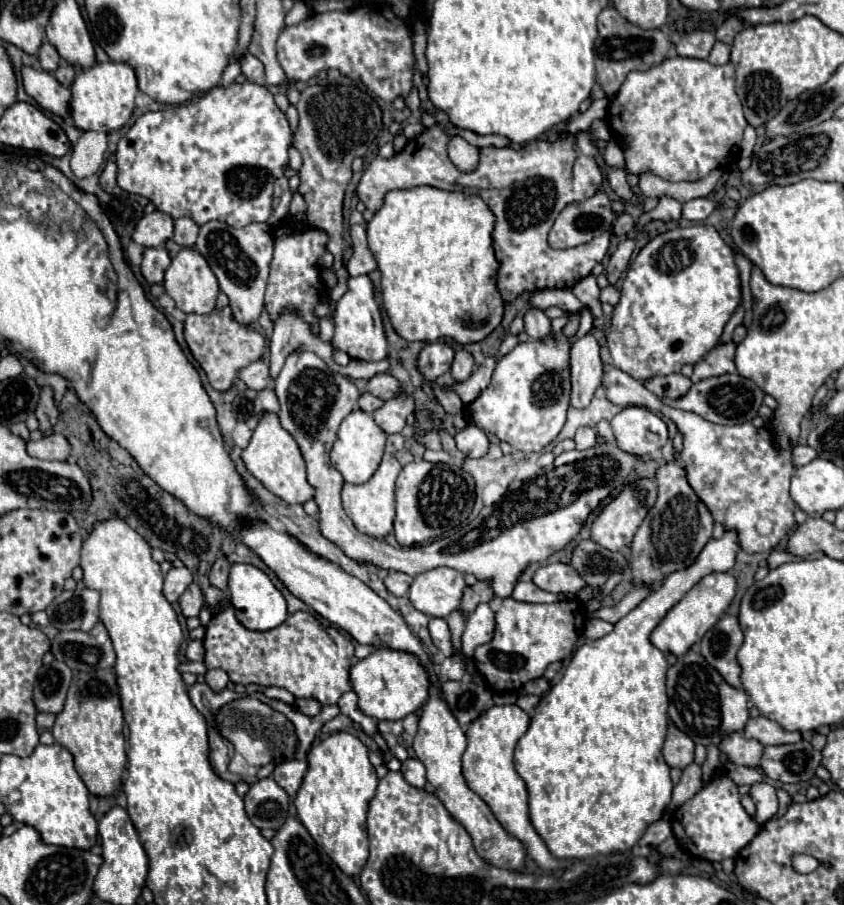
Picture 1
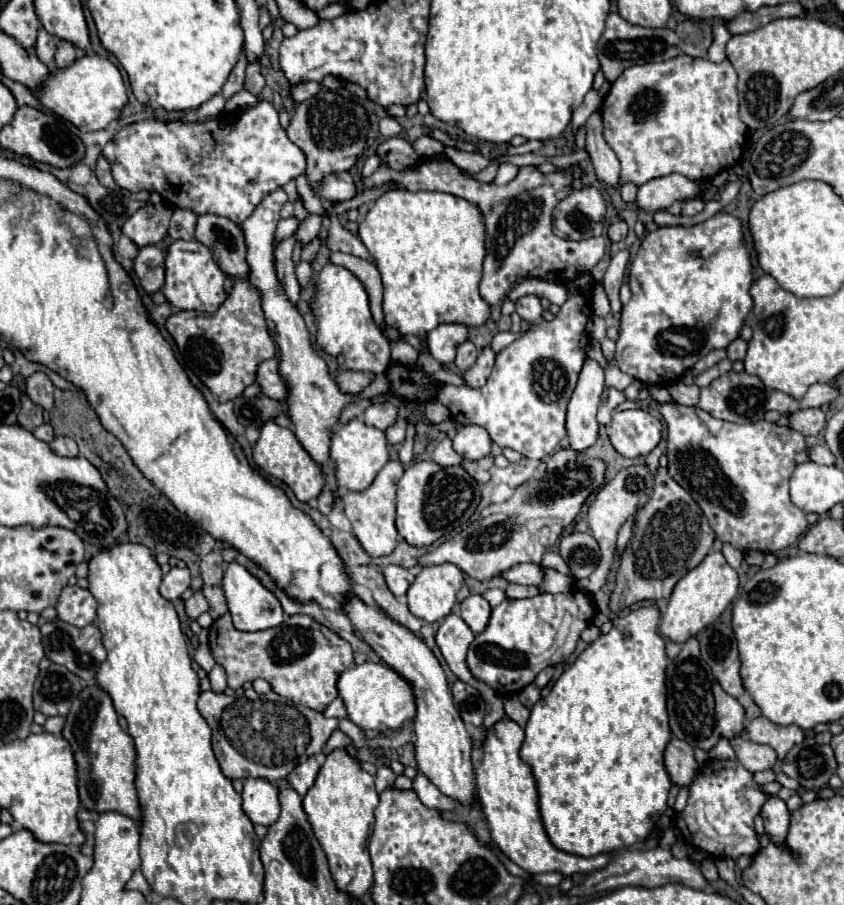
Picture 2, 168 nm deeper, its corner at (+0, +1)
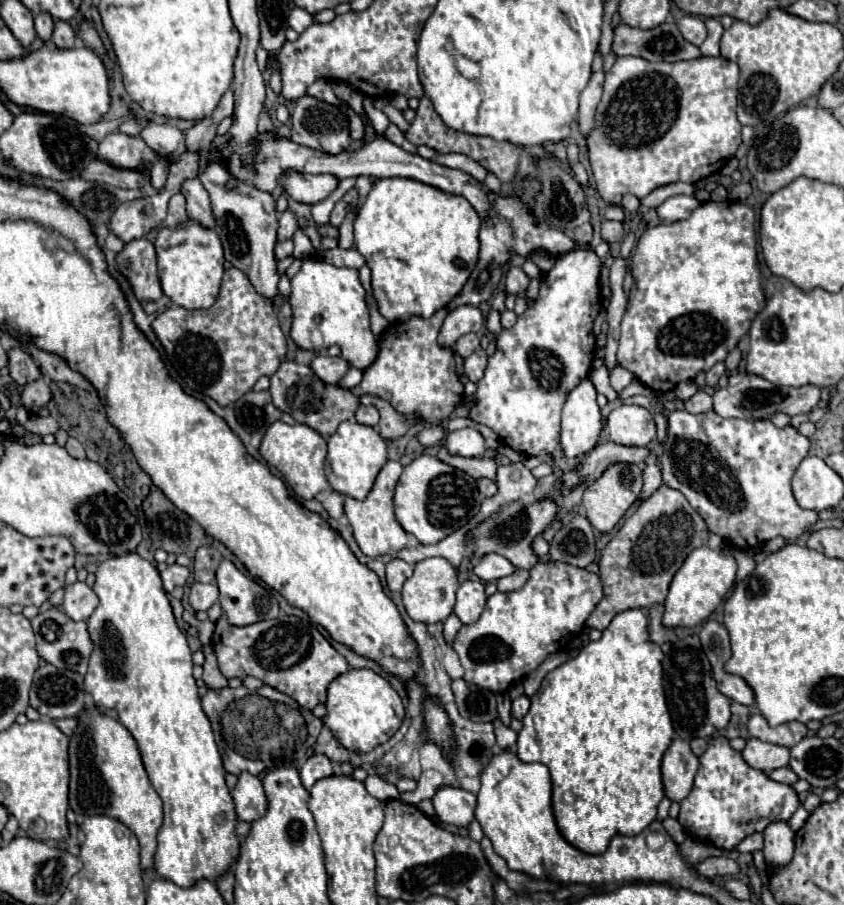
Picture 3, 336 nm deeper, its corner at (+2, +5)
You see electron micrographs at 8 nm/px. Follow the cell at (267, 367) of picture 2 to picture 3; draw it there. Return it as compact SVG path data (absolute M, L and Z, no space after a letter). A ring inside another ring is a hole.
M289 360L281 362L279 370L271 376L269 392L273 396L273 404L281 412L291 414L297 422L307 424L309 428L317 430L321 436L335 434L337 426L345 420L351 420L351 416L355 416L355 410L359 408L359 398L353 396L349 390L335 388L325 382L321 382L321 386L319 386L319 380L317 380L317 376L313 376L309 366L301 366L297 362L289 362Z

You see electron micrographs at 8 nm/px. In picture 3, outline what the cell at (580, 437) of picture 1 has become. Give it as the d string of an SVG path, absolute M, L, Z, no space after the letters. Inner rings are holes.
M585 378L569 392L561 418L561 448L567 458L577 458L597 446L601 432L601 412L595 400L595 388Z

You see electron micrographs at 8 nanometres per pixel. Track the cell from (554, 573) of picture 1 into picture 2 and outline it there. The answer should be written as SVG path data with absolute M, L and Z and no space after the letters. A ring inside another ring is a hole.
M519 564L503 572L503 578L507 578L513 584L539 586L543 582L543 568L539 564Z

